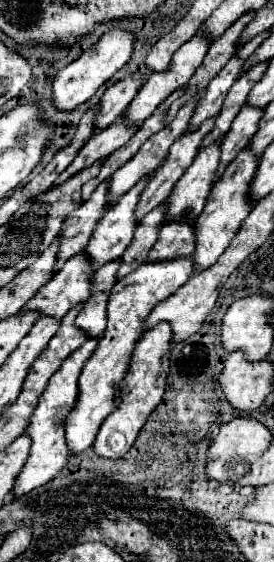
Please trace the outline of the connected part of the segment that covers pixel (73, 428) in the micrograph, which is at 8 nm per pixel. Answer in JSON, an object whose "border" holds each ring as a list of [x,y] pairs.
{"border":[[[176,258],[168,262],[156,262],[156,264],[142,264],[142,268],[130,272],[122,280],[118,280],[110,292],[108,298],[108,326],[104,334],[98,338],[96,352],[90,356],[90,360],[84,364],[80,380],[78,380],[78,398],[74,404],[74,410],[64,420],[66,430],[66,446],[70,454],[80,454],[86,448],[92,446],[92,440],[96,438],[96,432],[108,412],[116,410],[118,404],[118,392],[120,380],[124,378],[124,372],[128,372],[128,356],[136,344],[136,340],[142,336],[142,324],[144,316],[162,300],[166,300],[172,292],[176,292],[188,278],[192,276],[192,258]]]}

